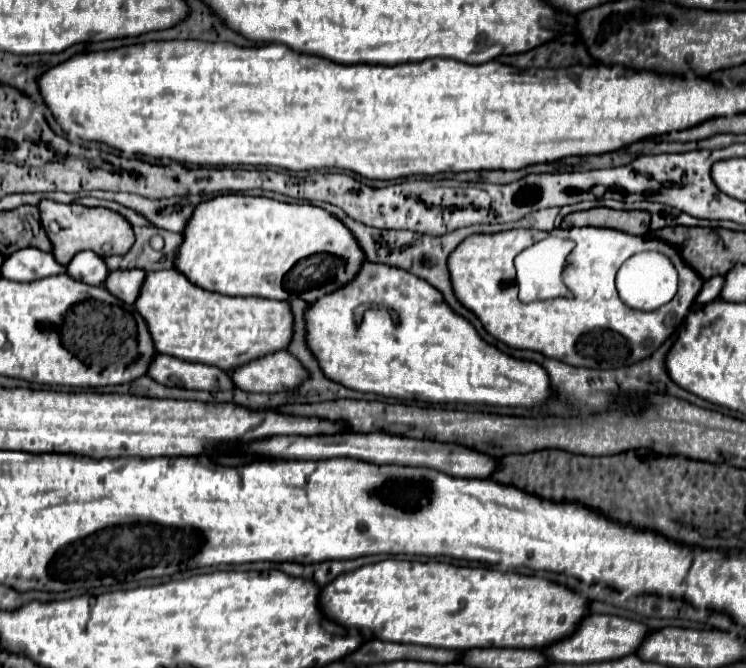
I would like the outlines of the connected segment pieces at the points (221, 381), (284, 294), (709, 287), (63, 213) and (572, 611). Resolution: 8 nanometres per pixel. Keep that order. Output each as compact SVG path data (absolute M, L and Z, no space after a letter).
M155 354L151 370L147 374L163 386L177 386L187 390L231 390L235 388L229 374L207 364L185 362L167 354Z
M223 194L197 204L183 234L183 246L175 254L175 270L195 286L225 296L259 296L273 300L301 298L313 302L347 284L367 260L351 232L329 212L311 204L285 204L263 196Z
M715 276L715 278L705 280L697 298L695 298L695 304L707 304L707 302L715 300L719 296L721 288L723 288L723 276Z
M41 200L39 212L41 224L45 226L47 236L53 244L55 260L63 266L81 250L93 250L99 256L113 256L125 254L133 244L131 224L121 214L107 208L87 208L81 204L59 204L53 200Z
M385 560L361 566L341 574L321 590L321 610L327 618L349 628L369 628L375 638L399 644L419 644L449 650L471 648L539 648L563 634L571 634L579 626L579 618L589 614L589 600L557 582L539 576L522 576L515 572L473 567L453 566L443 561L401 562Z

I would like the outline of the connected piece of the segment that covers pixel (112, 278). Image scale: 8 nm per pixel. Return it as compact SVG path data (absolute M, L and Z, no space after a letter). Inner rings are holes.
M111 270L103 286L111 294L115 294L115 298L119 298L121 302L133 304L135 298L139 296L143 278L145 278L143 270Z

